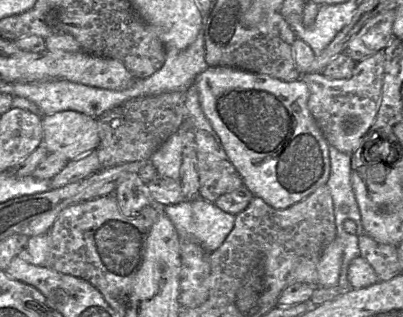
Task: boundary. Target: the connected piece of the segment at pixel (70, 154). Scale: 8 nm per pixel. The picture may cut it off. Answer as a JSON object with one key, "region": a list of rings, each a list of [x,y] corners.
{"region":[[[75,111],[43,116],[43,143],[48,153],[60,154],[67,161],[93,150],[100,142],[98,121]]]}

